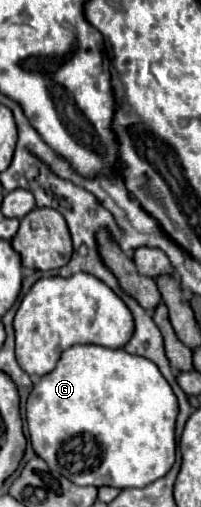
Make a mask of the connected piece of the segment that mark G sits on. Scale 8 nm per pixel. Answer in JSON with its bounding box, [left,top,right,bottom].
[25,345,179,489]

